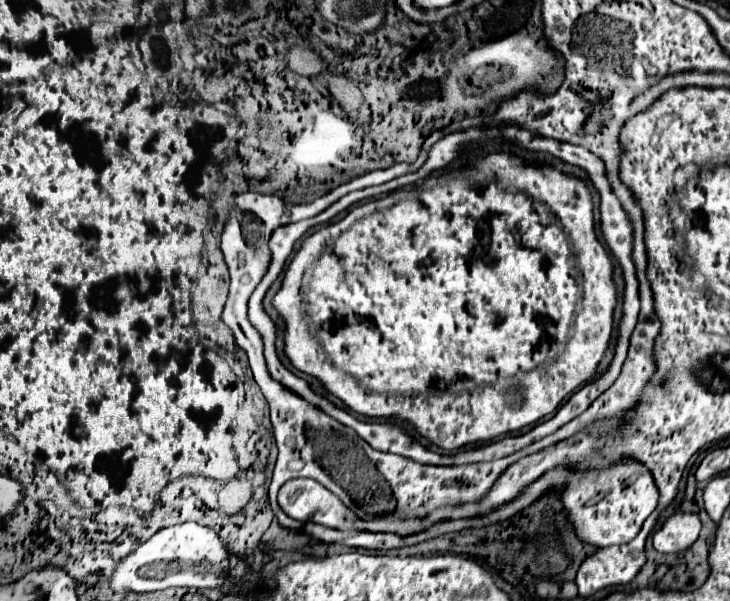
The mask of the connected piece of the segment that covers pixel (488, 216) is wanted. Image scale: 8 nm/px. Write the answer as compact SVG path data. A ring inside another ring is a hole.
M489 154L471 168L449 170L425 182L439 184L433 184L427 190L399 190L383 200L357 206L343 220L327 224L311 234L287 268L283 286L273 298L273 306L287 322L285 354L297 370L321 380L331 394L341 398L357 414L369 418L397 416L401 420L409 420L421 436L429 438L439 448L459 450L465 444L489 442L539 422L553 414L565 396L593 378L611 338L617 290L611 278L611 258L595 236L591 196L581 180L553 168L525 166L515 156ZM309 268L317 268L315 280L309 286L311 292L303 292L305 272ZM559 346L561 354L555 360L549 360Z

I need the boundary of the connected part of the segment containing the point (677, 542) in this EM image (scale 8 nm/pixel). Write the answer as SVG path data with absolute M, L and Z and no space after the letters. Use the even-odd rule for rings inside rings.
M677 512L653 534L653 546L663 554L679 554L699 538L699 532L701 522L697 514Z

